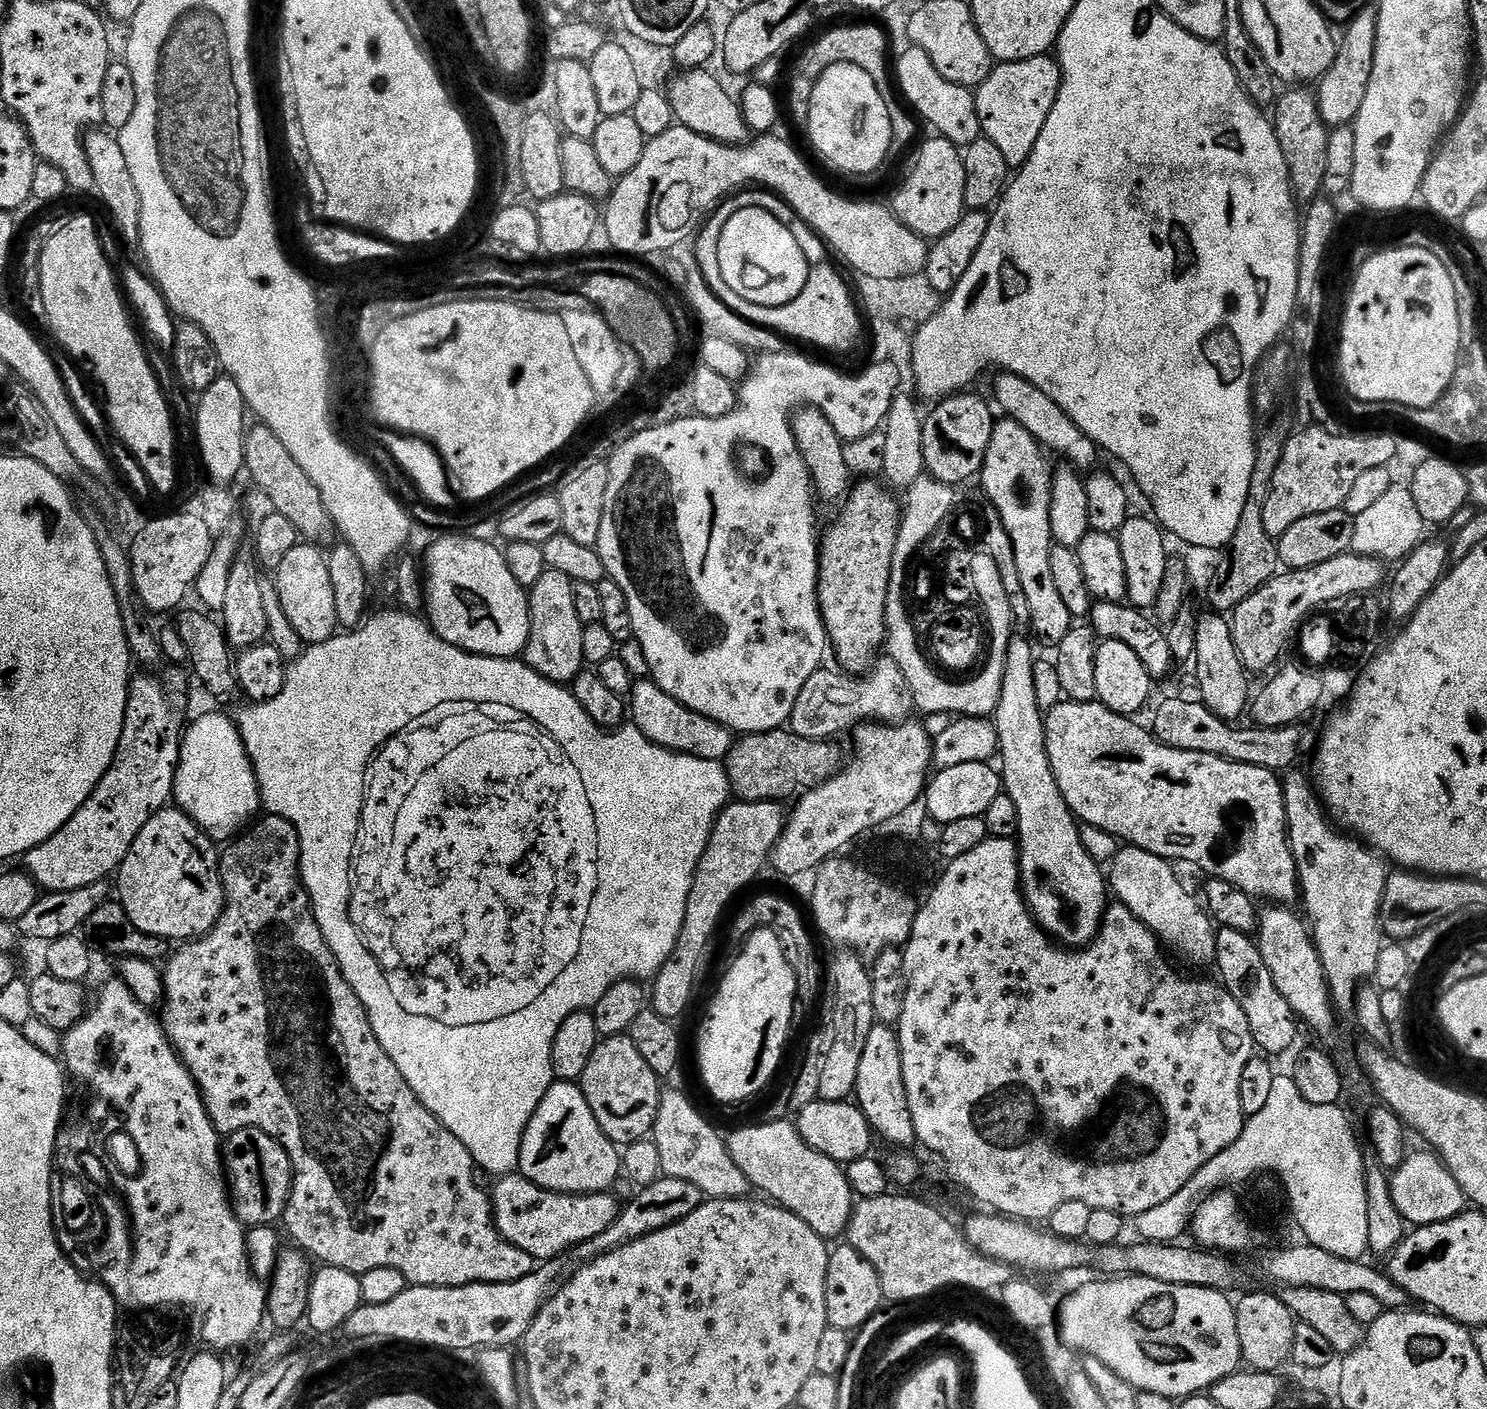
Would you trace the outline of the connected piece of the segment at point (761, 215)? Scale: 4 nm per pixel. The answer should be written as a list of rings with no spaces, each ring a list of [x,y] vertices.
[[[740,208],[724,224],[716,244],[718,274],[734,294],[758,306],[786,306],[806,286],[809,253],[786,230],[783,219],[764,208]]]

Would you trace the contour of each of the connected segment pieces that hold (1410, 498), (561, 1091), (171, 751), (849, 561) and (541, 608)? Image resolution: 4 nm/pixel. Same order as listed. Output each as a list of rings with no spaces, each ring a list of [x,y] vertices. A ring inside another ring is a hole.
[[[1394,482],[1381,500],[1355,517],[1352,551],[1360,556],[1373,556],[1374,559],[1385,562],[1399,562],[1410,555],[1426,536],[1422,513],[1414,503],[1414,494],[1407,483]]]
[[[556,1082],[542,1098],[522,1138],[519,1175],[551,1192],[606,1192],[622,1176],[622,1152],[598,1126],[576,1082]]]
[[[156,674],[144,675],[148,676],[137,675],[128,685],[128,705],[124,715],[122,738],[118,742],[118,750],[114,754],[112,764],[92,791],[92,797],[74,813],[66,826],[62,826],[62,830],[58,830],[46,842],[34,846],[34,850],[22,857],[23,867],[28,875],[44,892],[82,890],[82,886],[108,880],[119,869],[126,854],[130,854],[130,846],[134,846],[134,838],[142,834],[142,826],[146,826],[152,815],[173,799],[182,729],[186,724],[184,696],[176,692],[174,685],[163,684],[158,677],[152,676]]]
[[[864,478],[859,481],[861,484],[851,489],[848,492],[846,499],[843,501],[844,509],[840,512],[840,517],[829,526],[828,529],[823,529],[822,535],[818,540],[818,559],[820,562],[820,581],[816,587],[818,594],[818,602],[820,603],[820,613],[824,619],[824,628],[828,632],[828,642],[831,651],[836,651],[836,660],[841,669],[848,674],[864,674],[875,665],[878,657],[881,655],[882,649],[886,644],[886,606],[888,605],[888,591],[890,590],[890,582],[892,581],[892,563],[894,562],[894,546],[898,542],[898,534],[900,528],[900,518],[902,515],[901,501],[895,500],[893,493],[889,491],[883,483],[872,478]]]
[[[548,567],[534,582],[528,592],[530,610],[530,638],[525,646],[522,659],[542,678],[555,684],[571,685],[580,672],[585,671],[586,661],[583,656],[583,632],[585,625],[578,618],[577,585],[566,574]]]

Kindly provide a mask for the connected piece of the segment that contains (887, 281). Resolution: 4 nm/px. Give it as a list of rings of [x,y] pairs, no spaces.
[[[857,275],[854,292],[862,309],[866,328],[872,331],[872,348],[879,359],[892,364],[902,378],[912,375],[912,339],[916,332],[935,314],[942,303],[941,293],[930,286],[927,275],[902,278],[870,278]]]

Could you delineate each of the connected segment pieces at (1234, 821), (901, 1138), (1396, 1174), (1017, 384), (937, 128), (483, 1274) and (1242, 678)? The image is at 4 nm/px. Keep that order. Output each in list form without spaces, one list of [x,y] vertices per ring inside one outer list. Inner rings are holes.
[[[1068,700],[1067,702],[1062,702],[1058,706],[1054,706],[1054,710],[1050,710],[1046,714],[1046,719],[1044,721],[1044,737],[1046,738],[1046,746],[1048,747],[1048,757],[1050,758],[1050,766],[1054,770],[1054,778],[1058,782],[1058,790],[1062,790],[1062,798],[1066,798],[1068,803],[1068,808],[1071,810],[1073,816],[1076,817],[1077,821],[1083,822],[1084,824],[1089,824],[1092,827],[1097,827],[1098,830],[1109,832],[1110,835],[1115,836],[1120,842],[1125,845],[1131,846],[1133,848],[1141,848],[1146,850],[1150,856],[1160,856],[1165,860],[1165,862],[1177,862],[1176,860],[1185,860],[1188,864],[1197,864],[1204,872],[1209,872],[1207,875],[1209,877],[1225,880],[1230,882],[1234,886],[1238,886],[1238,890],[1242,890],[1246,894],[1250,894],[1254,898],[1259,898],[1264,902],[1275,902],[1280,906],[1288,906],[1293,902],[1292,899],[1297,899],[1300,896],[1300,876],[1296,872],[1296,863],[1294,862],[1294,854],[1292,853],[1292,846],[1288,842],[1288,823],[1286,822],[1286,806],[1284,805],[1284,786],[1281,777],[1275,772],[1266,770],[1262,766],[1250,766],[1249,764],[1239,764],[1233,760],[1223,760],[1218,758],[1214,754],[1198,754],[1197,752],[1187,752],[1182,749],[1174,749],[1170,745],[1162,744],[1156,739],[1151,731],[1146,727],[1143,728],[1140,724],[1135,724],[1137,721],[1135,719],[1129,718],[1127,716],[1119,716],[1114,714],[1108,709],[1104,704],[1099,702],[1093,702],[1091,704],[1079,704],[1073,700]]]
[[[877,1022],[870,1030],[870,1038],[866,1038],[866,1050],[862,1050],[862,1063],[858,1065],[858,1082],[854,1093],[855,1103],[860,1105],[866,1118],[872,1123],[875,1135],[880,1136],[888,1146],[899,1146],[901,1149],[911,1149],[917,1143],[914,1118],[910,1114],[910,1106],[906,1098],[906,1086],[902,1078],[902,1050],[900,1038],[895,1027]]]
[[[1409,1151],[1403,1163],[1398,1165],[1390,1176],[1394,1204],[1398,1206],[1402,1218],[1412,1226],[1446,1222],[1459,1216],[1466,1208],[1464,1191],[1462,1186],[1458,1186],[1454,1174],[1450,1174],[1450,1170],[1435,1151],[1423,1151]]]
[[[1001,371],[997,376],[1000,377],[996,380],[997,401],[995,400],[995,403],[998,408],[998,403],[1000,403],[1000,408],[1004,411],[1001,413],[1007,419],[1026,426],[1026,430],[1030,430],[1030,434],[1040,443],[1041,448],[1049,453],[1057,452],[1073,469],[1088,468],[1087,470],[1092,470],[1097,467],[1096,443],[1090,438],[1086,438],[1086,434],[1082,434],[1082,430],[1078,430],[1078,426],[1074,426],[1074,422],[1068,417],[1066,410],[1062,410],[1062,406],[1058,406],[1058,402],[1054,402],[1054,398],[1042,394],[1042,390],[1038,390],[1038,386],[1034,386],[1034,382],[1026,382],[1026,378],[1013,372]]]
[[[911,46],[905,48],[905,52],[897,60],[895,57],[894,80],[907,107],[923,123],[925,120],[932,127],[933,133],[945,136],[952,144],[967,146],[981,139],[980,119],[973,89],[963,88],[954,82],[946,82],[946,78],[942,78],[942,74],[938,74],[934,62],[930,62],[926,50]]]
[[[268,814],[263,818],[265,820],[260,825],[257,823],[255,826],[249,827],[247,831],[235,837],[225,847],[229,847],[228,849],[223,849],[220,852],[220,877],[224,887],[224,913],[218,918],[216,925],[200,939],[181,943],[177,947],[180,949],[177,952],[175,949],[167,957],[166,963],[162,968],[164,977],[164,999],[162,1001],[162,1009],[164,1008],[164,1016],[162,1015],[164,1033],[167,1034],[169,1042],[176,1047],[176,1053],[180,1055],[180,1059],[184,1061],[185,1066],[190,1070],[190,1074],[196,1079],[196,1085],[200,1087],[200,1095],[204,1098],[204,1104],[208,1108],[208,1116],[212,1119],[212,1124],[216,1127],[216,1131],[221,1134],[231,1134],[243,1128],[257,1128],[266,1134],[270,1134],[270,1138],[274,1138],[284,1147],[292,1163],[293,1177],[292,1193],[282,1217],[282,1224],[288,1227],[288,1232],[292,1235],[293,1242],[296,1243],[293,1245],[297,1249],[303,1250],[313,1261],[319,1262],[321,1265],[338,1266],[342,1270],[350,1270],[355,1276],[359,1277],[365,1276],[370,1270],[378,1270],[378,1266],[390,1266],[394,1270],[402,1270],[402,1274],[407,1278],[409,1285],[419,1286],[425,1284],[435,1288],[457,1288],[467,1284],[501,1284],[502,1282],[514,1282],[518,1278],[526,1278],[526,1274],[530,1274],[534,1270],[532,1256],[526,1254],[526,1250],[518,1250],[518,1246],[508,1242],[500,1231],[497,1231],[496,1218],[492,1215],[492,1202],[489,1193],[487,1191],[483,1192],[476,1185],[478,1169],[472,1160],[470,1150],[466,1150],[466,1146],[462,1146],[462,1142],[458,1142],[458,1138],[454,1138],[454,1134],[450,1134],[448,1127],[442,1122],[438,1122],[438,1118],[434,1118],[430,1114],[430,1110],[426,1110],[426,1106],[422,1106],[422,1102],[416,1097],[414,1090],[410,1090],[406,1078],[402,1078],[402,1070],[398,1070],[398,1066],[394,1066],[390,1054],[386,1054],[386,1050],[382,1050],[382,1042],[378,1042],[378,1038],[370,1026],[370,1018],[366,1014],[358,994],[354,994],[354,990],[350,986],[350,982],[346,982],[346,978],[342,974],[342,970],[338,966],[330,946],[326,946],[326,938],[322,938],[322,930],[316,925],[308,891],[304,888],[300,878],[300,839],[298,838],[298,830],[294,830],[292,823],[281,816]]]
[[[1201,615],[1197,622],[1197,640],[1194,663],[1196,662],[1196,684],[1200,687],[1199,699],[1218,718],[1236,722],[1240,715],[1250,708],[1248,679],[1250,673],[1240,660],[1238,650],[1232,641],[1231,623],[1223,615]]]

